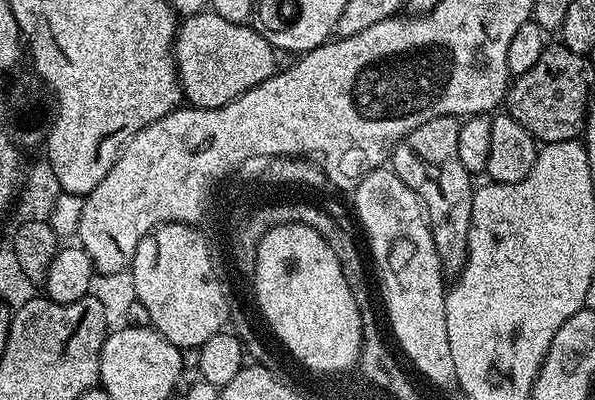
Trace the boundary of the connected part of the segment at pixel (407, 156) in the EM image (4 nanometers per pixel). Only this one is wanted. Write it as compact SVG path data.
M457 116L432 118L424 126L416 126L394 148L392 171L418 195L426 210L426 221L432 230L432 242L436 242L436 254L446 274L457 274L466 266L468 230L472 214L472 198L475 185L470 184L472 173L464 170L460 162L460 150L456 146L460 134Z

